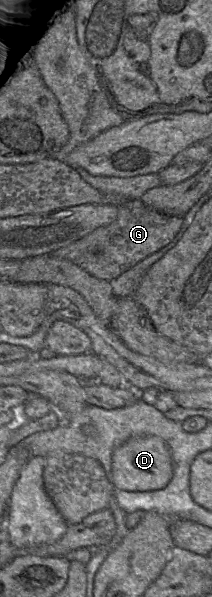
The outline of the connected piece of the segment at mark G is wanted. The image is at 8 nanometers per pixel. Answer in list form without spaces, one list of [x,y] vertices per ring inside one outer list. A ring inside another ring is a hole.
[[[139,199],[125,200],[118,205],[115,221],[57,249],[52,255],[76,264],[98,279],[110,281],[170,243],[179,232],[182,222],[182,217],[149,208]]]

